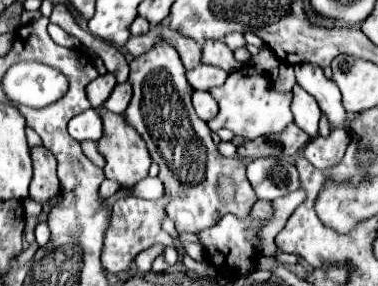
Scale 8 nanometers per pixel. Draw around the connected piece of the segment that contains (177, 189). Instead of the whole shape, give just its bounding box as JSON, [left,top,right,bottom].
[125,41,257,233]

